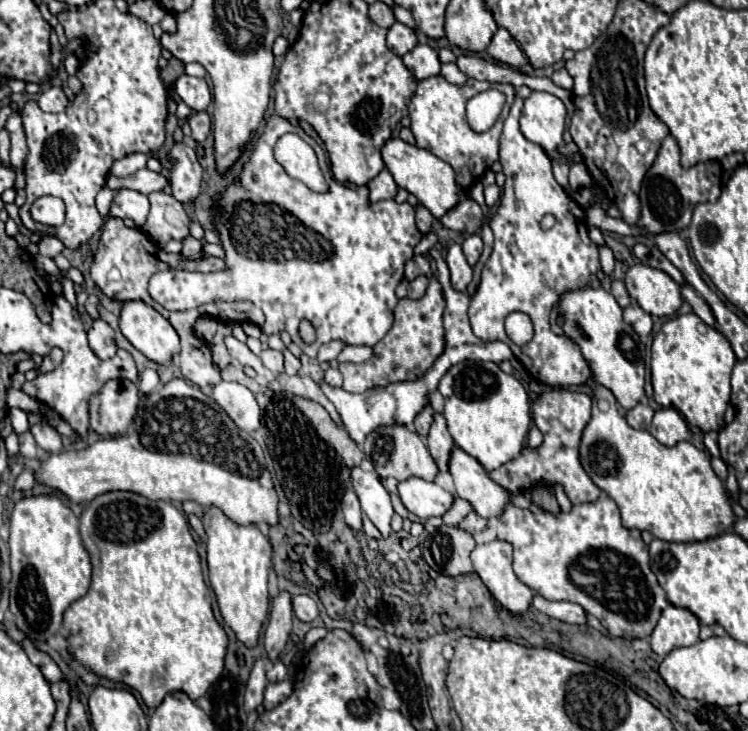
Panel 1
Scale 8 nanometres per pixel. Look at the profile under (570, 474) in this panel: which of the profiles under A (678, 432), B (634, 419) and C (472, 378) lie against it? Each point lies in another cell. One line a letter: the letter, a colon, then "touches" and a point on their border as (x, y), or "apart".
A: apart
B: apart
C: touches (508, 461)

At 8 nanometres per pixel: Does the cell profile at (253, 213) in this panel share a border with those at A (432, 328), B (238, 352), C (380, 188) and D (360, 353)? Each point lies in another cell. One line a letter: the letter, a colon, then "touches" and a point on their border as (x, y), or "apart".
A: touches (391, 327)
B: apart
C: touches (375, 201)
D: touches (358, 345)

